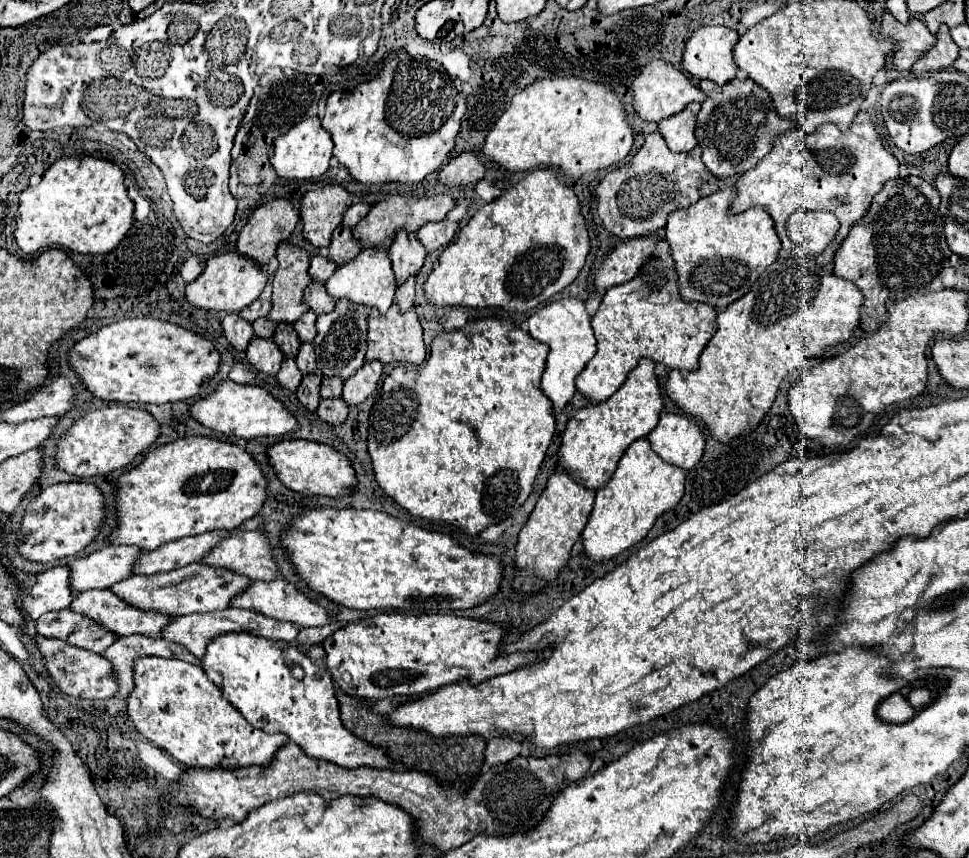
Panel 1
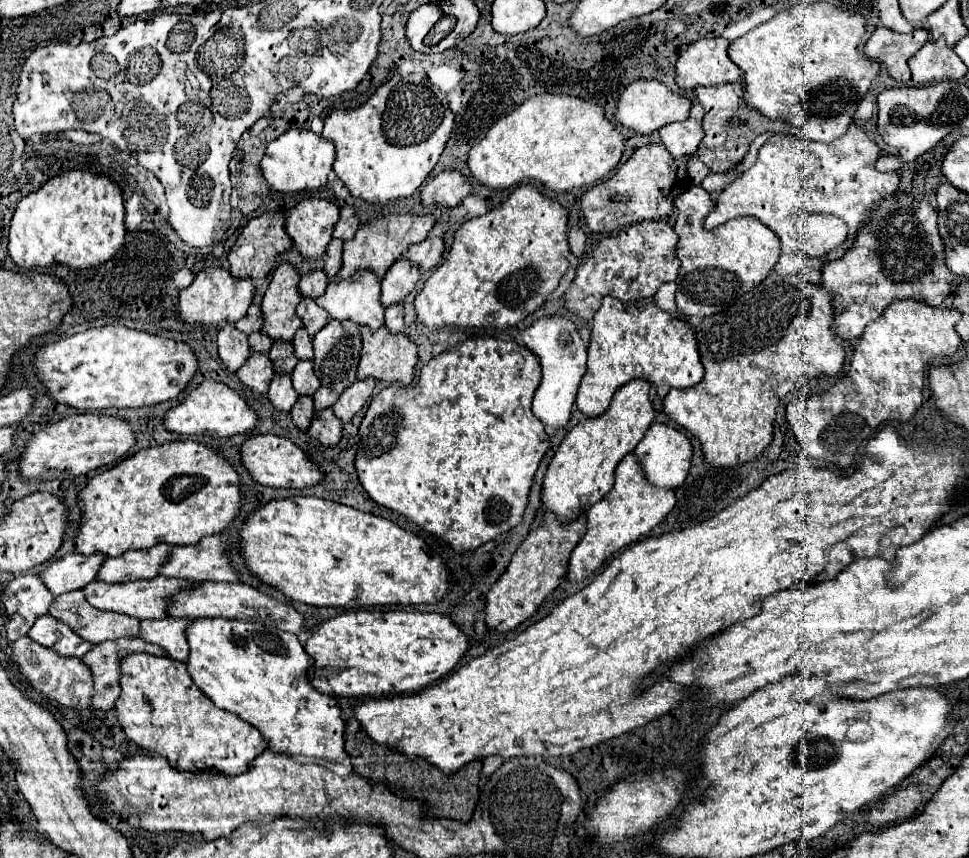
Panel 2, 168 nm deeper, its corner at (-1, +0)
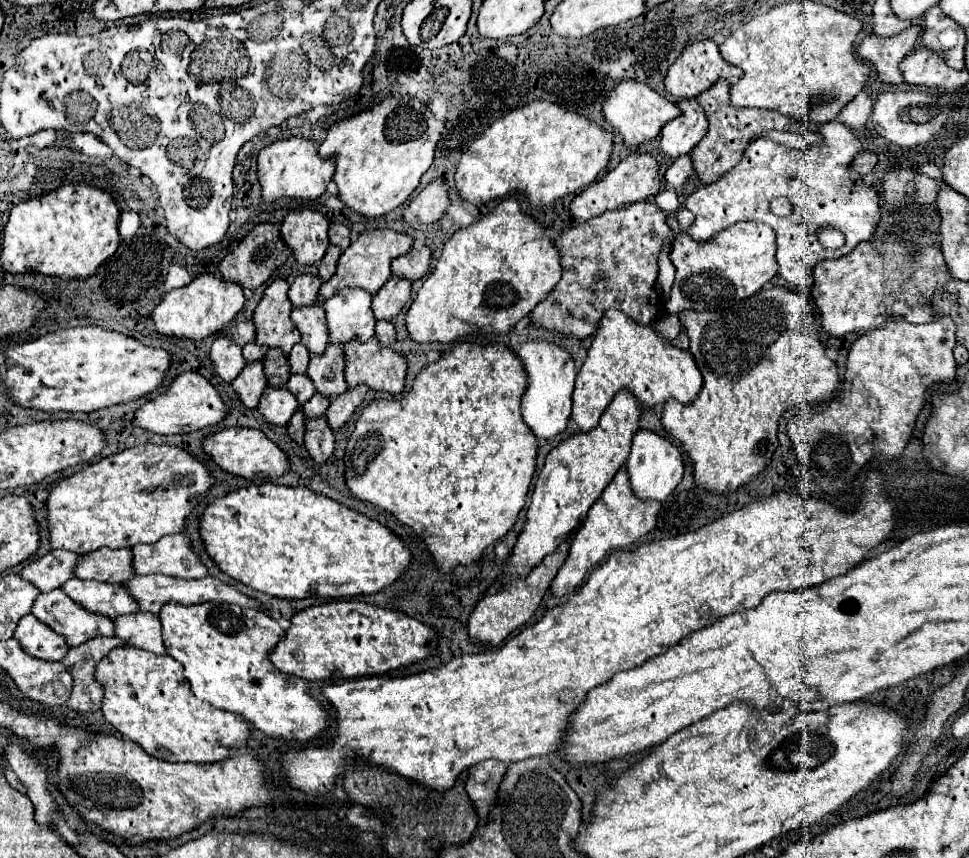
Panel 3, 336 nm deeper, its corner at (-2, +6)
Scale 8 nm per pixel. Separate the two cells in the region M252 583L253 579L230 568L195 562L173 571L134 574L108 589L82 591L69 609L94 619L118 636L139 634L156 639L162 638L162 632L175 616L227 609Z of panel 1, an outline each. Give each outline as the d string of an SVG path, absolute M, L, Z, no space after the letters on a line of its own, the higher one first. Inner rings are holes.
M195 562L182 566L173 571L148 574L134 574L130 578L114 583L113 593L122 598L123 602L144 610L181 616L189 613L204 613L214 610L227 609L234 598L249 590L253 579L249 579L230 568L214 567L203 562Z
M111 588L101 590L87 590L82 591L70 604L72 611L77 611L94 619L96 623L102 627L107 627L112 633L118 636L128 635L146 635L153 639L162 638L162 632L165 627L170 626L170 622L174 620L175 616L159 613L158 611L144 610L140 607L133 606L131 603L123 602L122 598L118 597Z

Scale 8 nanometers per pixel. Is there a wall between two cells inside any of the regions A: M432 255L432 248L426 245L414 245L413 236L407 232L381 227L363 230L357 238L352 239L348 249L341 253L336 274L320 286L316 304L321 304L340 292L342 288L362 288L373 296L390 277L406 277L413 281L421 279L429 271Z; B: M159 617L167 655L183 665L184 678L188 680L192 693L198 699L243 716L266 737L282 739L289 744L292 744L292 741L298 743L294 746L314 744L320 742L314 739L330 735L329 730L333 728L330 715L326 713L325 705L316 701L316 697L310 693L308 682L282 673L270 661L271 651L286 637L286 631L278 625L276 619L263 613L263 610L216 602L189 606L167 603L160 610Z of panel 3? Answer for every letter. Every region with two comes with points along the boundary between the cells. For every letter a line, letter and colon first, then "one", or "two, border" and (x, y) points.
A: two, border (413, 244), (406, 252), (397, 256), (390, 263), (393, 275)
B: one

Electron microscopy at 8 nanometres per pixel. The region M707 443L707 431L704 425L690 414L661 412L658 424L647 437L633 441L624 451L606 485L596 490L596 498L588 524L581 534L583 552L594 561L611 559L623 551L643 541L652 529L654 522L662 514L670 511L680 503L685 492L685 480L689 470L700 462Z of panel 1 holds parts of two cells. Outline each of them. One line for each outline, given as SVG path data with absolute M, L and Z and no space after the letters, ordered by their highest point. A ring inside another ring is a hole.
M661 412L658 424L650 431L647 439L663 461L689 471L703 457L707 431L690 414Z
M647 437L633 441L624 451L606 485L596 490L588 524L581 534L583 552L594 561L611 559L643 541L654 522L680 503L687 470L663 461Z

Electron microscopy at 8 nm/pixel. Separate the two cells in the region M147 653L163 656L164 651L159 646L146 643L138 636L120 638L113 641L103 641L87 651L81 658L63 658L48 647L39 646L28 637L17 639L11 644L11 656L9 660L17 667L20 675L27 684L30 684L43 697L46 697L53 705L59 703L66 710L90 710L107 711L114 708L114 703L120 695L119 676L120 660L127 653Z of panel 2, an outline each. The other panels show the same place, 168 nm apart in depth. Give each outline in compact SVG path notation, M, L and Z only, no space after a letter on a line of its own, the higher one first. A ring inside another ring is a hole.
M28 637L17 639L11 644L9 660L17 667L20 675L27 684L30 684L43 697L53 705L59 703L66 710L82 710L89 708L90 695L92 694L92 675L88 667L84 666L81 658L63 658L48 647L39 646Z
M136 636L93 644L86 655L81 657L81 662L88 667L92 675L90 710L107 711L114 708L115 700L120 695L120 660L127 653L133 652L164 655L161 647L146 643Z

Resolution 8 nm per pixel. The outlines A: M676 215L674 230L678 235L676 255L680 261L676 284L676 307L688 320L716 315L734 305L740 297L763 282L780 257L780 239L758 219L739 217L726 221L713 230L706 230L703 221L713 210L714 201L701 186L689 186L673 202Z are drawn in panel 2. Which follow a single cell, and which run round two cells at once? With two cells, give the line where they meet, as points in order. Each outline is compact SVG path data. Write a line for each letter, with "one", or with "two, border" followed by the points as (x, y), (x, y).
A: one

